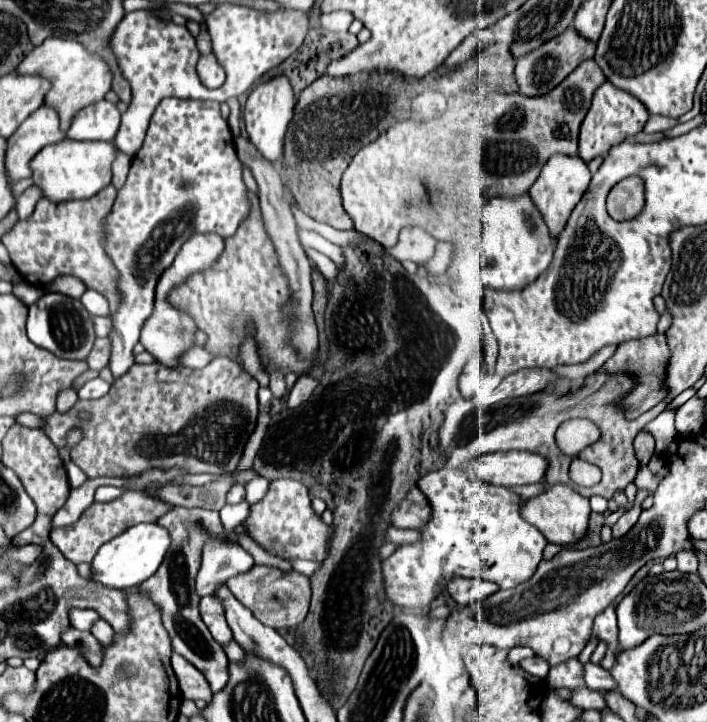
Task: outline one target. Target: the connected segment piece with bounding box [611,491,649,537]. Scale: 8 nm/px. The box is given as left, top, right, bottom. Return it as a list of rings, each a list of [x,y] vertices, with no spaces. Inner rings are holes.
[[[639,491],[639,493],[637,493],[637,499],[635,499],[633,509],[629,509],[627,513],[623,513],[623,515],[617,519],[617,523],[611,527],[611,529],[613,529],[613,537],[623,537],[623,535],[637,523],[639,513],[641,513],[641,501],[643,501],[647,495],[649,495],[647,491]]]

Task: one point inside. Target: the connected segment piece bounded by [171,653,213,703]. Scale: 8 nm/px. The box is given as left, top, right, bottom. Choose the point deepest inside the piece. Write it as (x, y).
(192, 683)

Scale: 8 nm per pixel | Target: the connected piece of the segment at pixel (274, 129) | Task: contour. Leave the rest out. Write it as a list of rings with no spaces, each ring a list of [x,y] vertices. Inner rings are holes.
[[[275,77],[267,83],[257,85],[245,105],[245,113],[243,113],[243,121],[245,121],[245,129],[249,135],[249,141],[261,151],[261,155],[271,161],[271,163],[281,163],[283,159],[283,143],[285,143],[285,133],[287,133],[287,125],[293,117],[293,107],[295,107],[295,95],[293,89],[287,81],[287,77]]]

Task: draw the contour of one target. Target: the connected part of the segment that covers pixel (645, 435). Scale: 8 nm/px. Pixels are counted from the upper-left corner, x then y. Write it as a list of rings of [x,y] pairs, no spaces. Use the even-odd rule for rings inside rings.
[[[641,431],[637,437],[635,437],[635,453],[637,453],[637,459],[641,465],[647,465],[649,459],[653,457],[653,449],[655,449],[655,439],[649,431]]]

